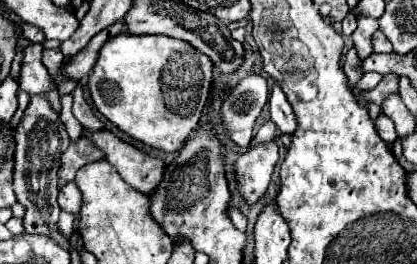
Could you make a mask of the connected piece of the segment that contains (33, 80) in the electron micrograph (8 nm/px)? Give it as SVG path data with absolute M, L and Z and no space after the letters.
M29 44L23 48L19 86L31 96L35 94L49 96L49 104L53 104L53 110L60 114L62 107L58 90L53 86L53 80L41 62L41 52L43 52L41 44Z

